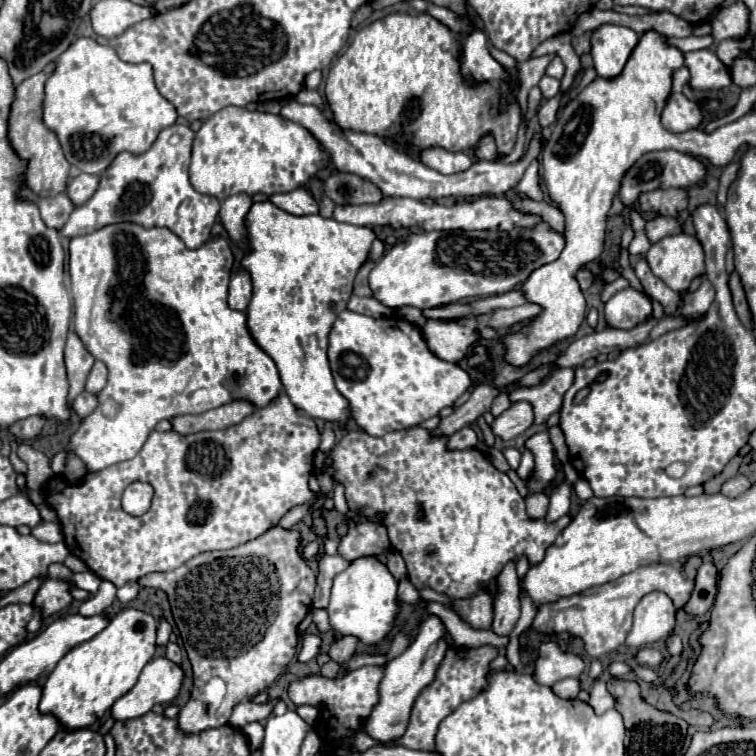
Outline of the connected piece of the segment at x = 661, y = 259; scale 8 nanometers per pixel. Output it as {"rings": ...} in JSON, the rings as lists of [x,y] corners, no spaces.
{"rings":[[[674,233],[656,241],[646,253],[646,261],[656,277],[670,289],[684,291],[696,275],[704,273],[704,251],[696,235]]]}

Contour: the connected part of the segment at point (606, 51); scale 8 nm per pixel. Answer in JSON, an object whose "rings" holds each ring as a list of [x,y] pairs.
{"rings":[[[600,25],[592,31],[592,59],[600,77],[616,77],[624,67],[624,61],[636,47],[638,33],[620,25]]]}

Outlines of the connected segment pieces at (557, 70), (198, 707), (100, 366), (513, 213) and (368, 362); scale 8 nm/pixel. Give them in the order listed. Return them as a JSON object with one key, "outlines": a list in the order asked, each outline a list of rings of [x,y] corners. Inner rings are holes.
{"outlines":[[[[556,55],[556,57],[552,59],[552,63],[548,65],[546,73],[548,73],[550,77],[556,77],[556,79],[562,79],[562,77],[564,77],[564,73],[566,73],[566,67],[564,67],[564,63],[562,63],[562,59],[560,59],[558,55]]],[[[276,525],[266,533],[262,533],[260,537],[244,545],[238,545],[234,549],[206,551],[192,557],[188,563],[180,565],[174,571],[148,573],[138,579],[140,587],[156,587],[168,595],[174,621],[180,629],[180,635],[184,639],[184,649],[194,669],[194,681],[204,685],[208,679],[220,677],[226,683],[226,697],[214,715],[208,713],[206,703],[200,699],[190,699],[182,707],[178,723],[180,729],[184,729],[186,733],[200,733],[210,727],[226,725],[232,707],[270,687],[296,655],[298,625],[306,617],[312,605],[314,587],[316,587],[316,575],[308,567],[306,559],[300,555],[300,541],[302,541],[300,531]]],[[[96,361],[94,367],[92,367],[92,371],[90,371],[90,375],[88,375],[86,391],[98,395],[98,393],[104,389],[106,379],[108,379],[108,369],[106,369],[106,365],[104,365],[102,361]]],[[[388,197],[382,199],[378,205],[340,205],[334,209],[334,219],[352,223],[352,225],[392,225],[392,227],[422,227],[424,231],[432,229],[464,229],[464,231],[476,231],[476,229],[488,229],[488,231],[508,231],[514,227],[532,229],[540,223],[540,215],[534,213],[522,213],[514,207],[512,201],[506,197],[478,197],[478,199],[458,199],[452,207],[434,207],[426,205],[416,199],[402,199],[402,197]]],[[[342,311],[330,331],[328,359],[336,389],[350,403],[352,419],[372,437],[420,425],[470,389],[470,375],[430,353],[422,331],[402,317],[372,319]]]]}

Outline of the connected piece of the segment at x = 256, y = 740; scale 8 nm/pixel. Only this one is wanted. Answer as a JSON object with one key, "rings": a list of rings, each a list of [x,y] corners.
{"rings":[[[252,721],[252,723],[248,723],[246,727],[242,727],[242,731],[244,731],[244,735],[248,737],[250,751],[252,751],[252,749],[256,749],[256,747],[260,747],[262,737],[264,737],[264,727],[262,727],[262,723]]]}

